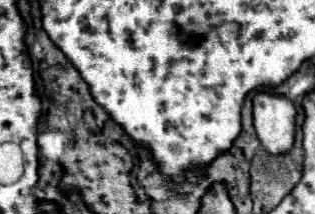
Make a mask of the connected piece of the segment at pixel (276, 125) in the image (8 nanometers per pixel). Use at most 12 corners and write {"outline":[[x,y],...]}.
{"outline":[[254,96],[262,148],[294,144],[296,108],[286,96]]}

